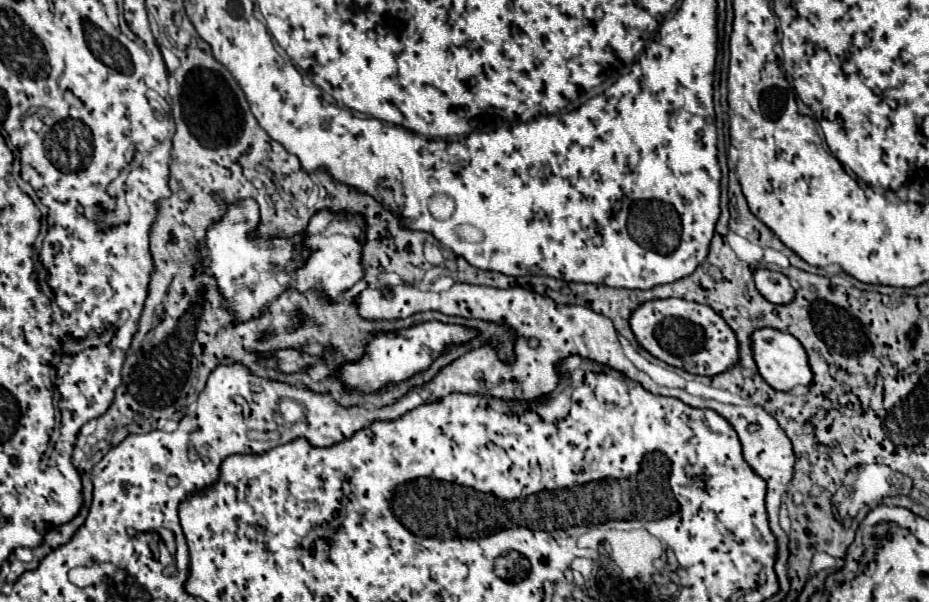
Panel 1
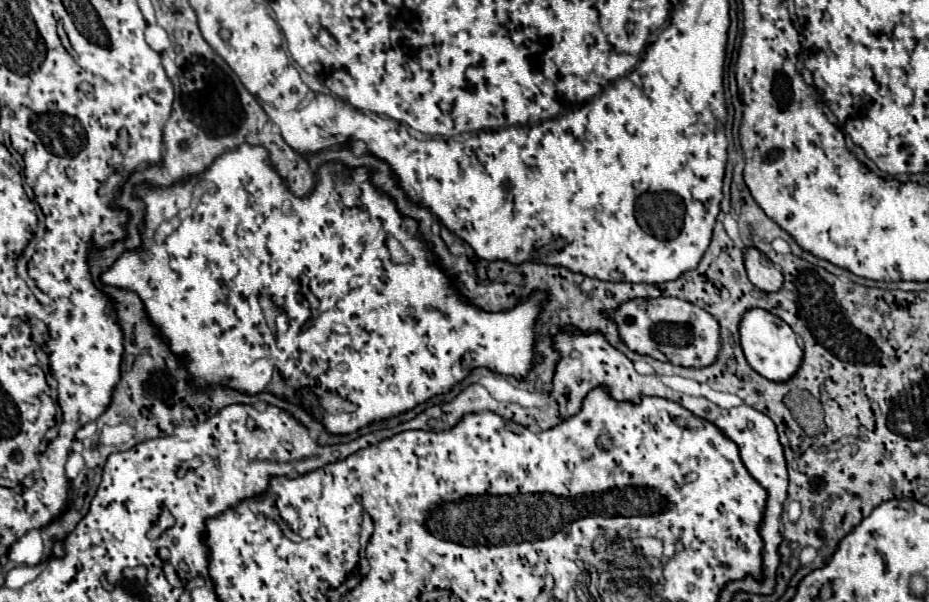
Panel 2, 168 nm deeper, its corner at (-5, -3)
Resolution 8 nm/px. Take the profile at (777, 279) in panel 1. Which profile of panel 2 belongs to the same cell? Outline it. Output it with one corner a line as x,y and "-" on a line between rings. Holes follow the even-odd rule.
749,249
745,253
745,267
749,281
767,293
775,293
783,285
783,273
757,249

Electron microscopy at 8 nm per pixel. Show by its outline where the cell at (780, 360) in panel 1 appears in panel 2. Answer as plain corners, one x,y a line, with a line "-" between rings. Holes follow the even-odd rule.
749,309
741,319
739,333
741,333
743,353
749,361
749,365
759,375
763,375
765,379
775,381
775,383
791,381
797,375
797,369
801,367
803,349
797,345
797,335
783,319
771,315
765,309

